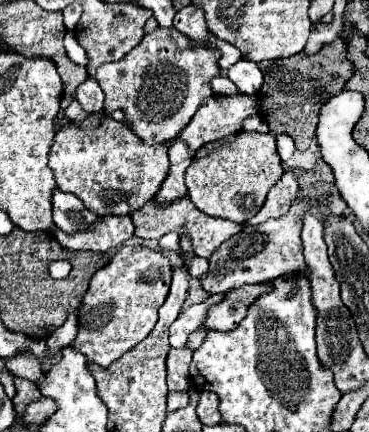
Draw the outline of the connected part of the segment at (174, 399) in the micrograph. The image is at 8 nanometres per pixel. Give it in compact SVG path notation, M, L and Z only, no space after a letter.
M169 392L169 396L167 396L167 412L183 408L183 406L187 406L187 402L189 402L187 392Z

